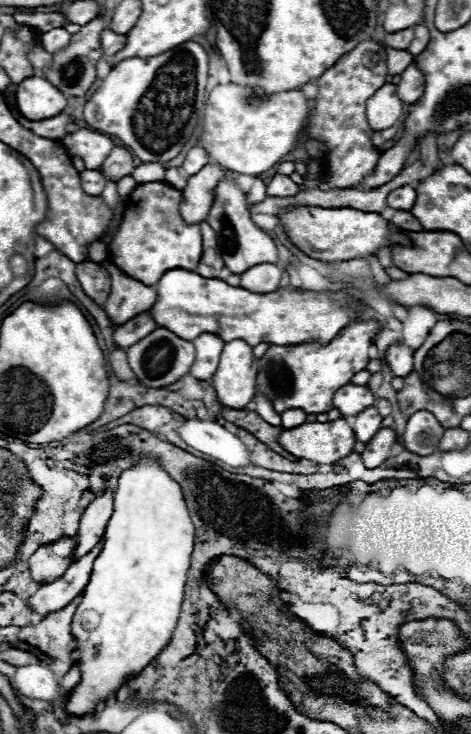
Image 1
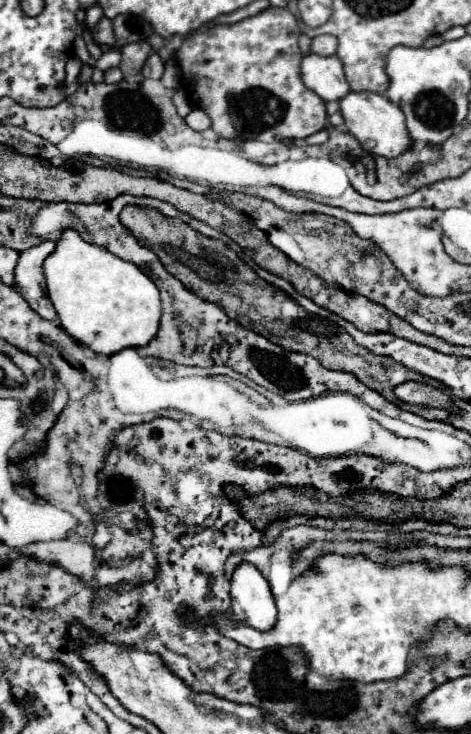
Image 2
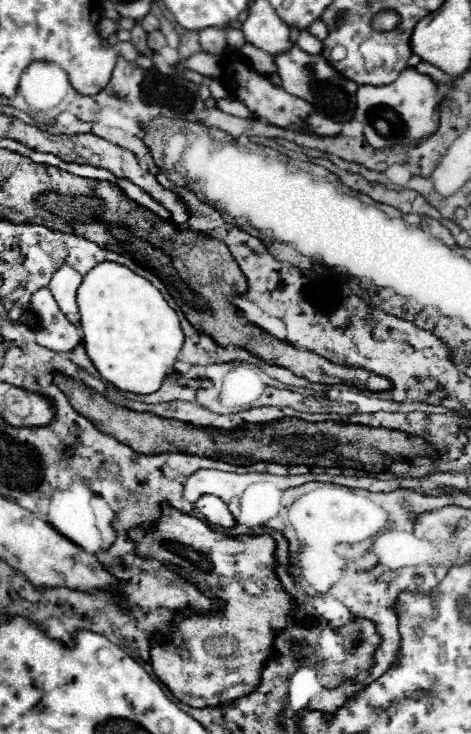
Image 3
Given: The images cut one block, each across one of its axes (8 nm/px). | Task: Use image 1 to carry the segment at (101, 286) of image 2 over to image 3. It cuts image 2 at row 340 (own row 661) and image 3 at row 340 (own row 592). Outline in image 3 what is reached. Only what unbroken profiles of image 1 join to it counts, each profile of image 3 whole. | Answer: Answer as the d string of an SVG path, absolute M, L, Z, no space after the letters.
M100 262L84 276L76 294L76 304L80 310L80 326L84 334L82 344L100 376L126 392L134 394L156 392L162 380L166 378L168 368L176 362L184 342L178 314L168 306L162 292L156 286L152 286L146 278L134 274L130 268L118 262Z

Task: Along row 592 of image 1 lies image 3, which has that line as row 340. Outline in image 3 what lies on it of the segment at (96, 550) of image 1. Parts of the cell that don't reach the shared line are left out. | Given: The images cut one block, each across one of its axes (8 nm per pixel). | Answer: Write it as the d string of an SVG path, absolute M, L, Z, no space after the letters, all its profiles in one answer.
M40 288L32 294L28 310L32 310L32 316L36 318L36 326L30 330L40 346L54 352L70 352L82 342L80 330L66 320L48 288Z

